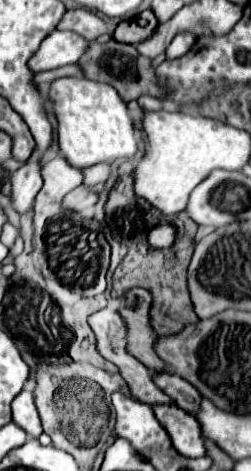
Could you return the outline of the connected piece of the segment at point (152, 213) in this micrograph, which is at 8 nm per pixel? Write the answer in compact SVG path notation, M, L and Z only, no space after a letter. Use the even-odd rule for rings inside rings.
M121 174L113 190L109 192L109 200L105 204L105 222L111 228L113 222L113 238L119 240L121 244L127 246L127 254L119 262L117 270L113 272L113 288L111 296L119 298L133 286L141 286L151 292L153 304L151 304L151 326L157 336L161 334L173 334L179 332L183 326L199 320L193 304L189 300L187 292L187 266L193 256L193 236L197 230L197 224L183 212L183 214L173 214L165 216L159 210L155 210L147 200L135 198L133 192L133 182L129 176ZM159 224L171 224L177 228L177 240L173 242L171 248L155 250L147 246L147 234Z

